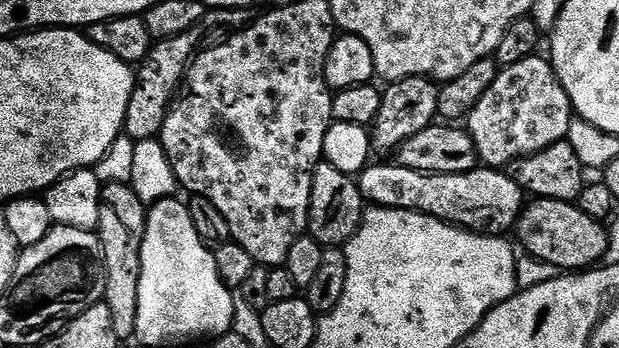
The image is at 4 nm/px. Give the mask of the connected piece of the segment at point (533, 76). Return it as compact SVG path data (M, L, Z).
M532 56L521 64L504 66L497 80L489 84L489 92L481 96L477 108L465 120L465 129L479 147L479 161L487 168L506 168L513 160L530 158L531 155L564 141L573 121L571 101L555 70L546 57Z

